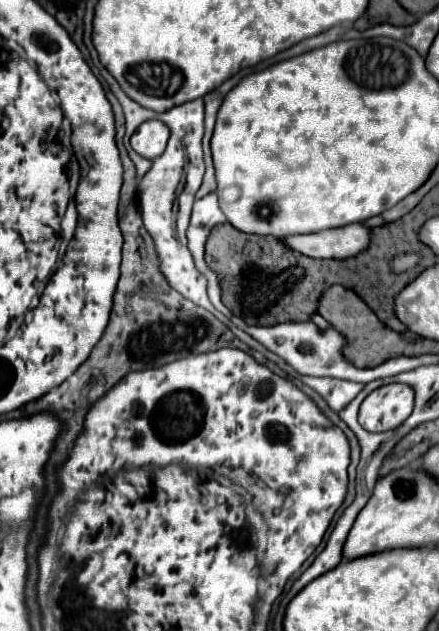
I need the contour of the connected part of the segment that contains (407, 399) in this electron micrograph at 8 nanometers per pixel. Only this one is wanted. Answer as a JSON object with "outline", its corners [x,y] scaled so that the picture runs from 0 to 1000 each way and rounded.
{"outline":[[[886,607],[854,616],[818,648],[818,670],[831,683],[868,686],[904,680],[941,651],[941,616],[918,607]]]}

